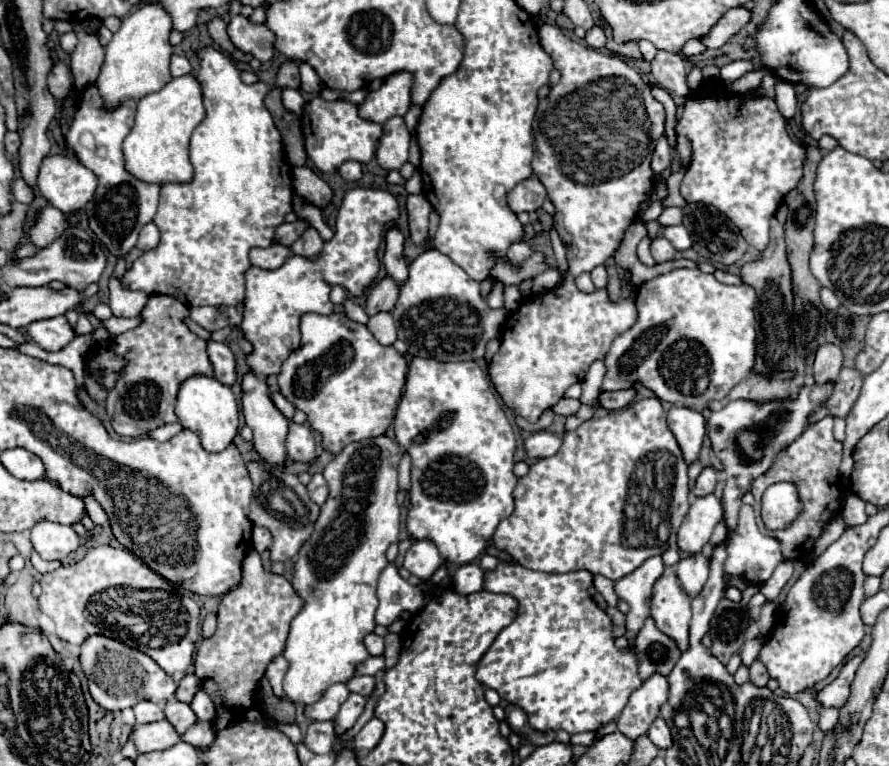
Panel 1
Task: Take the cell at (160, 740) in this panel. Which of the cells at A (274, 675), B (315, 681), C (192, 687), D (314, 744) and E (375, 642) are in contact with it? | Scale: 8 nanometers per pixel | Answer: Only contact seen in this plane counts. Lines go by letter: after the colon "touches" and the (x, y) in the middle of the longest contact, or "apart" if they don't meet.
A: apart
B: apart
C: apart
D: apart
E: apart

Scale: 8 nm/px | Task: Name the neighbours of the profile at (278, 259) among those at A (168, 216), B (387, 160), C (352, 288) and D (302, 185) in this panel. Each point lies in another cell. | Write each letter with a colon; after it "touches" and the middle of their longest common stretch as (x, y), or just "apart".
A: touches (254, 247)
B: apart
C: touches (272, 269)
D: apart

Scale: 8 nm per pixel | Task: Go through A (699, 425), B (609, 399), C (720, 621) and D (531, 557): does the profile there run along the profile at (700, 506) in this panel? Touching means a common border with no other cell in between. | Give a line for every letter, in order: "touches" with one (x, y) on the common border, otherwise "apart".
A: apart
B: apart
C: apart
D: touches (680, 524)

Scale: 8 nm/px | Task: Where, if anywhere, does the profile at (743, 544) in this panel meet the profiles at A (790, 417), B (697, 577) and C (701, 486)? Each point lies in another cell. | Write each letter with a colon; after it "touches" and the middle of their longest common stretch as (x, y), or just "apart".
A: touches (737, 519)
B: apart
C: apart

